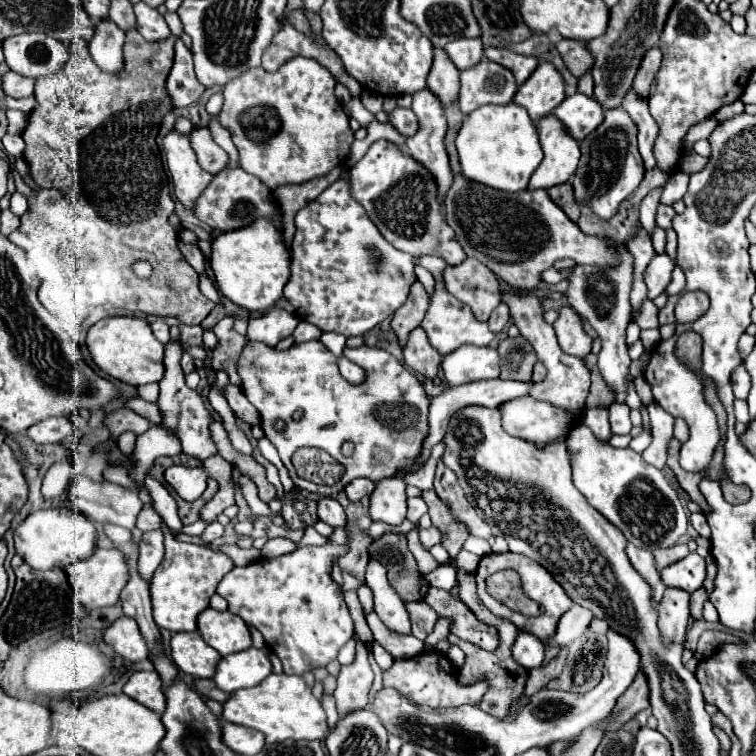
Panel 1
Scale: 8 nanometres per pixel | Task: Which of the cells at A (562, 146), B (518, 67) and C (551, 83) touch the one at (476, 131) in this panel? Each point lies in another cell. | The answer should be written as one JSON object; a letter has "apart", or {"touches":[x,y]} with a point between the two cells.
{"A":{"touches":[542,153]},"B":"apart","C":{"touches":[525,110]}}

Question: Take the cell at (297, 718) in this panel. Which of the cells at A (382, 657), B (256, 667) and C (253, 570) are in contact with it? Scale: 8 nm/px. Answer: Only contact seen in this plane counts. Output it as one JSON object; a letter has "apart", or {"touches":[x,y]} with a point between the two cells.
{"A":"apart","B":{"touches":[251,686]},"C":{"touches":[292,674]}}

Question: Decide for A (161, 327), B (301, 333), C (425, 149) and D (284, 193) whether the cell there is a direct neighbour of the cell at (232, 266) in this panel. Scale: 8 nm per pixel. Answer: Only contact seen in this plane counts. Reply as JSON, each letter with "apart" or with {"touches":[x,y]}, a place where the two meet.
{"A":"apart","B":"apart","C":"apart","D":{"touches":[284,237]}}

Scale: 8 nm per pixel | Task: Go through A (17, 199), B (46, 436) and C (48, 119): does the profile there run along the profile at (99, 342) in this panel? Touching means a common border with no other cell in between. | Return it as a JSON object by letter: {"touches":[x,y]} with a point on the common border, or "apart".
{"A":"apart","B":"apart","C":{"touches":[87,334]}}

